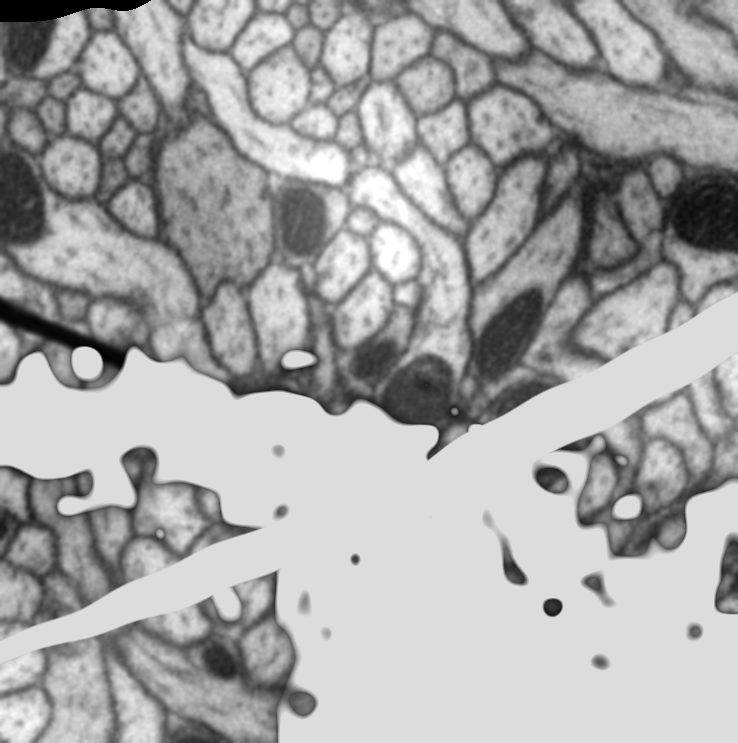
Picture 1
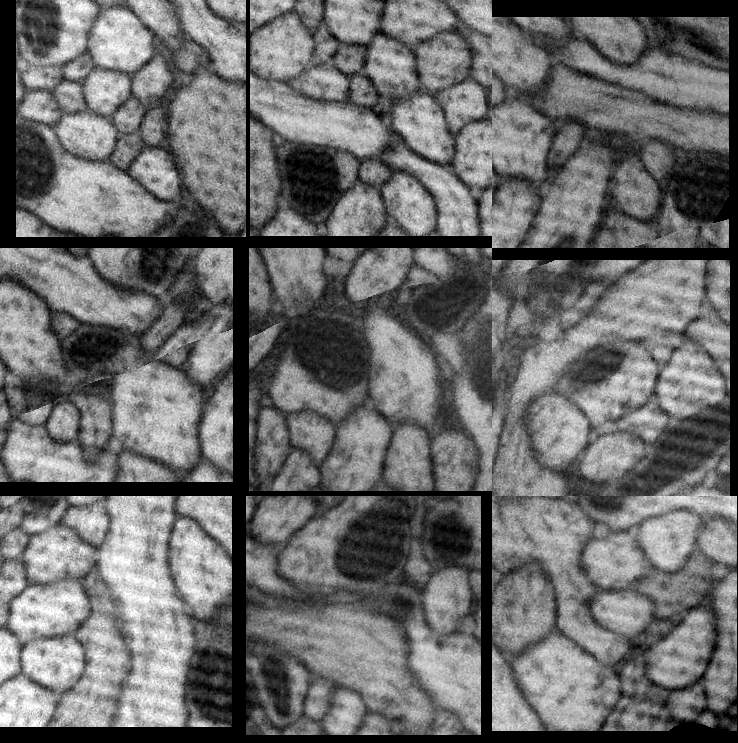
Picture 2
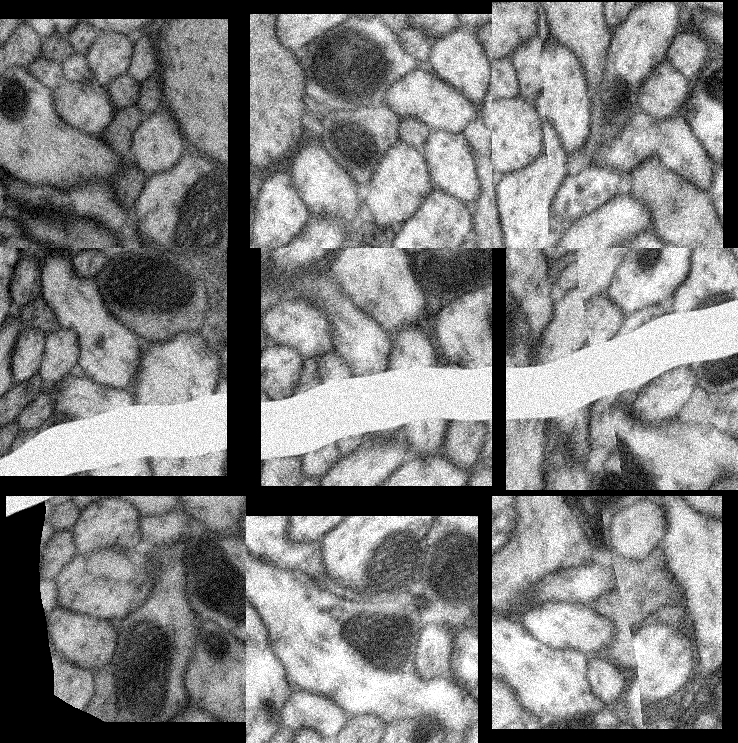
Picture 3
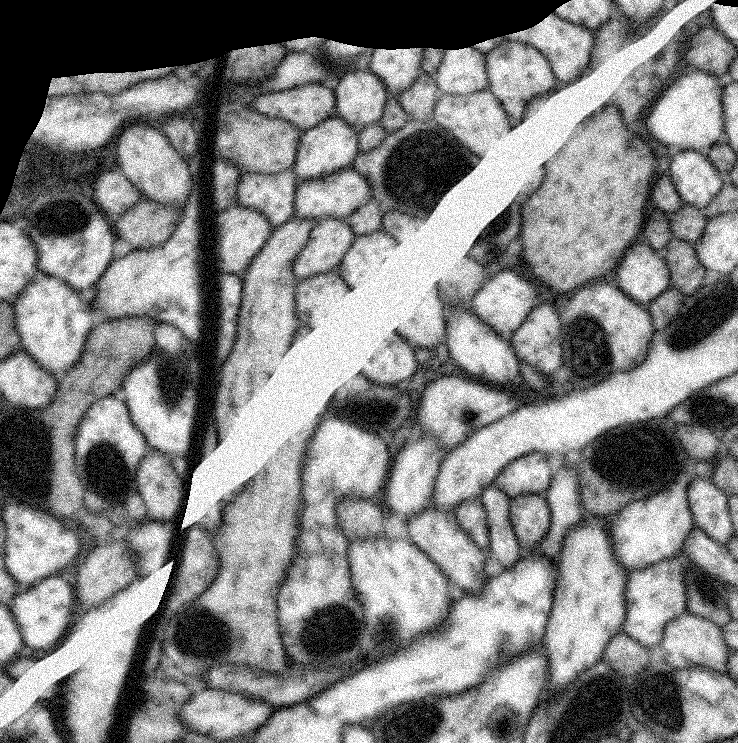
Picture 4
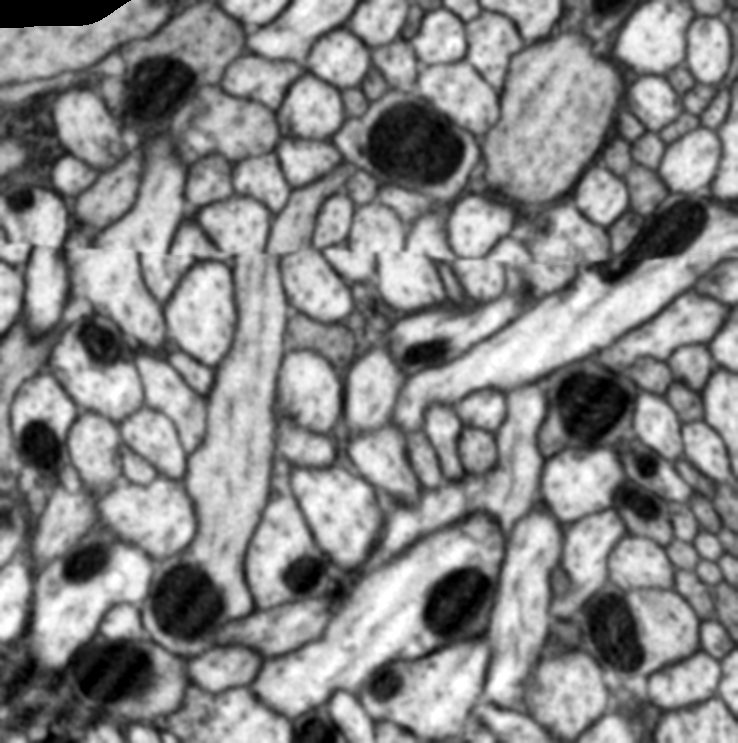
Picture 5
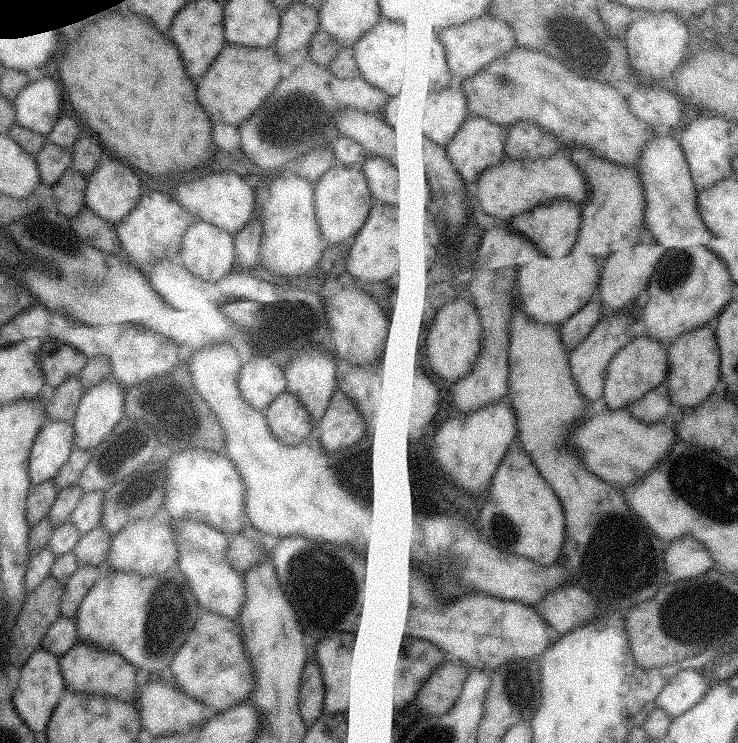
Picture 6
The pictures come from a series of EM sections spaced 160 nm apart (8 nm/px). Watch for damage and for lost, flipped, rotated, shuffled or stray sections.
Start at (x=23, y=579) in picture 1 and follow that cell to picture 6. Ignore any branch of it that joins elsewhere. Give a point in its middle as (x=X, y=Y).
(x=146, y=548)

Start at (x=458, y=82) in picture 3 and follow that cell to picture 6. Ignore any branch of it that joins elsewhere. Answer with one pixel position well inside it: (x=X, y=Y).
(x=391, y=57)

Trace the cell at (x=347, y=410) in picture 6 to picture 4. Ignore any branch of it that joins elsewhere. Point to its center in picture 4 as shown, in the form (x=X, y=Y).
(x=470, y=515)

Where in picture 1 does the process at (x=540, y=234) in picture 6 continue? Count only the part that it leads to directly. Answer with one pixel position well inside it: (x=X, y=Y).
(x=506, y=124)

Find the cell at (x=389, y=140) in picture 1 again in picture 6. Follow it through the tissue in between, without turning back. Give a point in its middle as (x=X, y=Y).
(x=351, y=9)

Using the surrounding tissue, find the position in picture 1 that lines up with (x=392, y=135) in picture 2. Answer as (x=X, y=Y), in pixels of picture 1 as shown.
(x=375, y=170)

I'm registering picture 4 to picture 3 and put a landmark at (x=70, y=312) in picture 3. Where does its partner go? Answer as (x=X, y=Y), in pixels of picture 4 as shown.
(x=702, y=480)

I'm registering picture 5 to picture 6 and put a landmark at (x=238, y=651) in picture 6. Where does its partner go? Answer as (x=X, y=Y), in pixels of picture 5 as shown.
(x=551, y=664)

